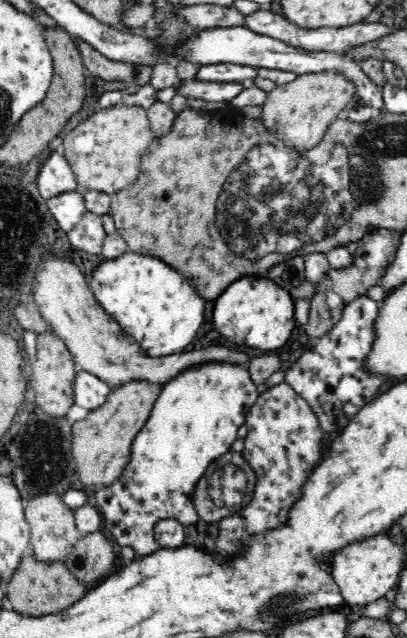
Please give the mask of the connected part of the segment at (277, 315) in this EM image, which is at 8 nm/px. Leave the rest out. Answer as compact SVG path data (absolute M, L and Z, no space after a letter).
M250 276L239 279L215 299L215 325L217 331L235 345L245 345L259 351L278 350L287 345L297 328L295 308L298 307L291 292L267 278Z

